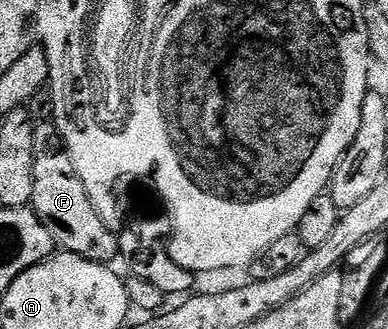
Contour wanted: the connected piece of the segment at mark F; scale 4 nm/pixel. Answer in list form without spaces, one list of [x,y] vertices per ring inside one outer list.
[[[53,121],[39,122],[34,128],[34,164],[32,173],[36,182],[32,184],[32,206],[40,221],[52,233],[55,244],[62,251],[71,251],[73,255],[84,257],[88,261],[96,261],[107,265],[113,264],[119,258],[118,237],[115,228],[105,223],[106,219],[101,211],[92,205],[92,197],[88,197],[88,189],[84,189],[84,181],[76,173],[72,165],[72,157],[66,151],[66,143],[58,132],[58,126]]]

